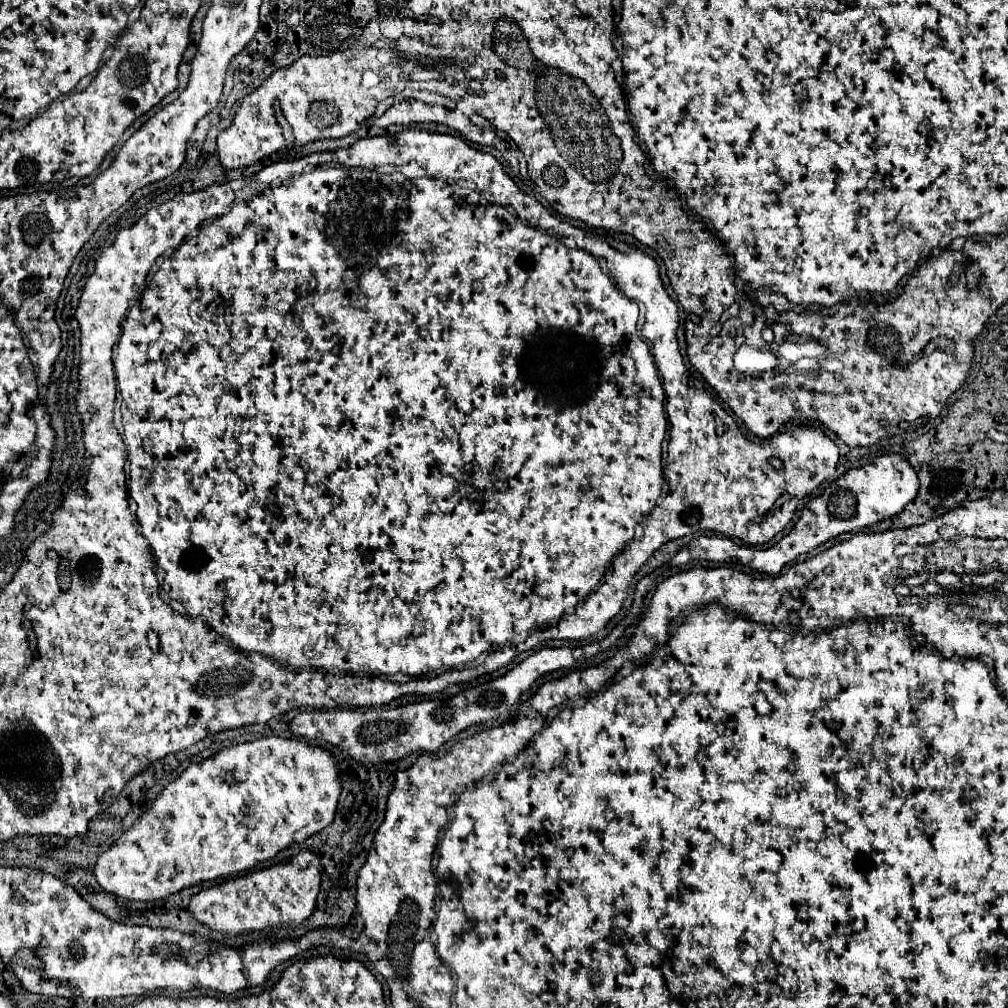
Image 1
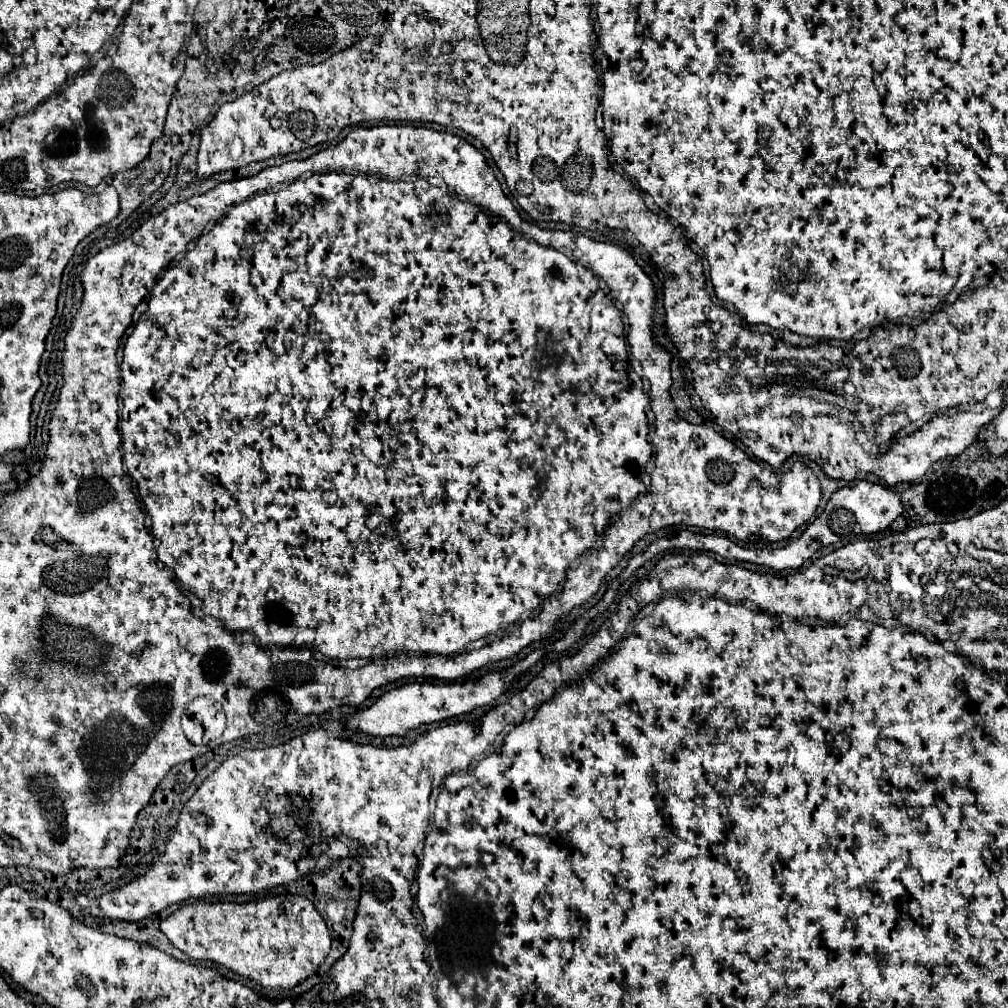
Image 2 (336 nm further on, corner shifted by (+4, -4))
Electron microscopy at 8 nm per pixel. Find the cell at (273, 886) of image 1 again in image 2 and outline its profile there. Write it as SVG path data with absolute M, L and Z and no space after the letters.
M278 895L278 897L262 897L252 903L188 903L178 911L162 919L160 931L168 937L170 945L184 951L192 959L198 961L214 961L236 975L258 983L266 989L290 991L300 985L304 979L314 975L320 963L326 959L330 951L330 933L326 929L324 919L316 911L316 907L298 895Z

